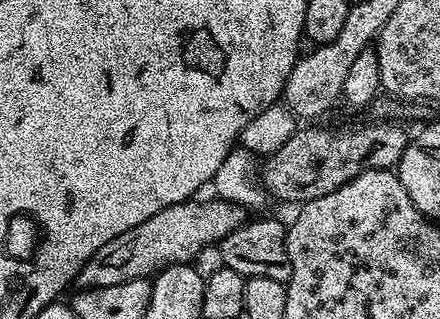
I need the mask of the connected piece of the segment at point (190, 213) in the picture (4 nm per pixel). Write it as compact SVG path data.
M216 196L210 199L210 202L186 200L171 204L171 208L155 212L155 216L143 220L143 224L135 224L135 228L123 232L123 236L115 236L115 240L103 244L103 248L86 260L83 268L79 268L76 289L111 288L111 284L123 284L127 280L152 279L158 272L164 271L161 270L164 266L189 262L212 242L213 245L219 244L247 220L246 207L225 202Z

